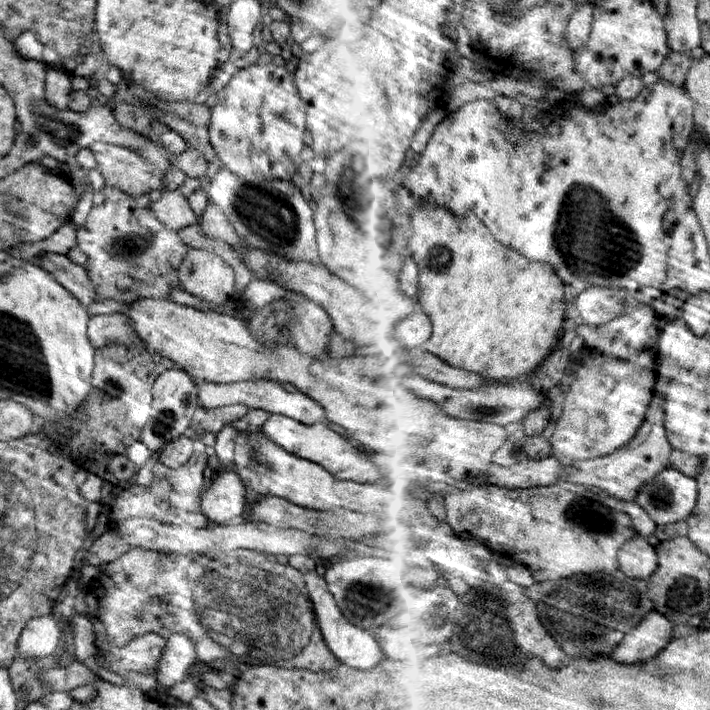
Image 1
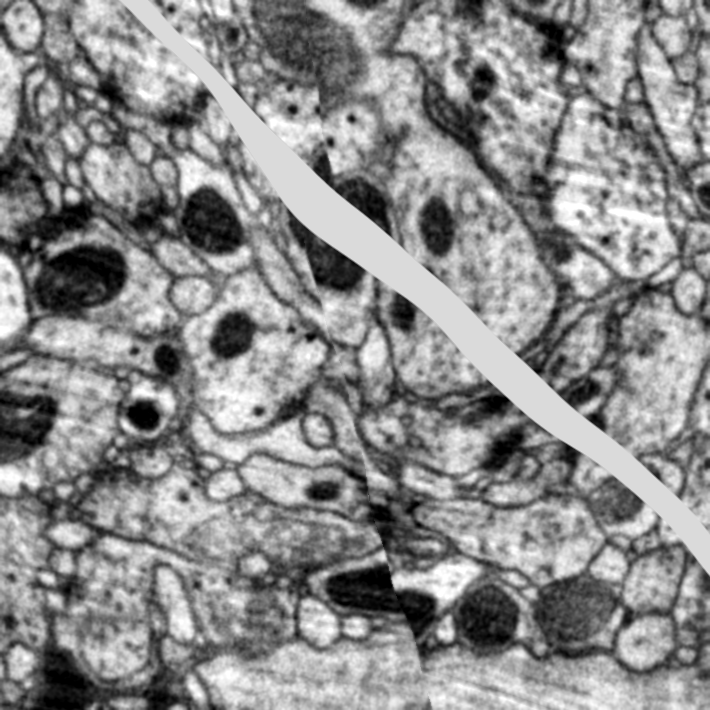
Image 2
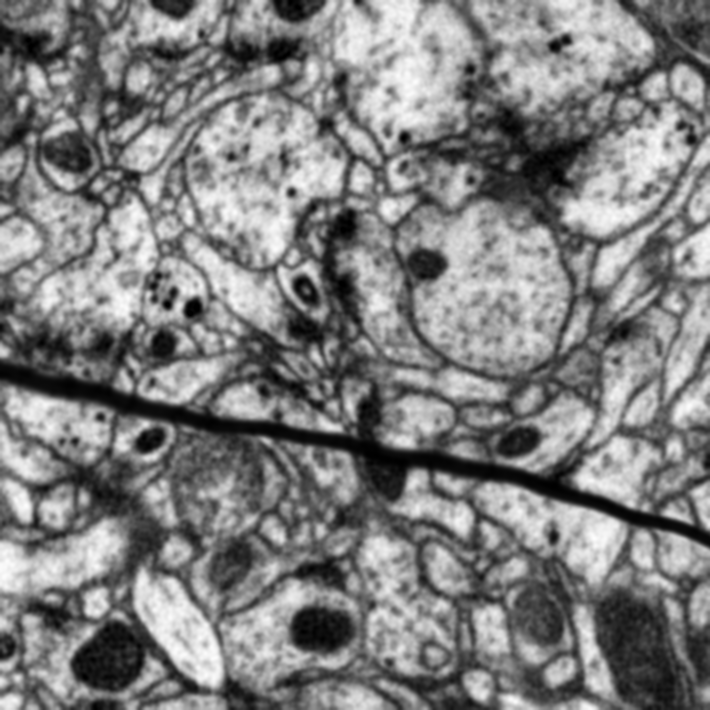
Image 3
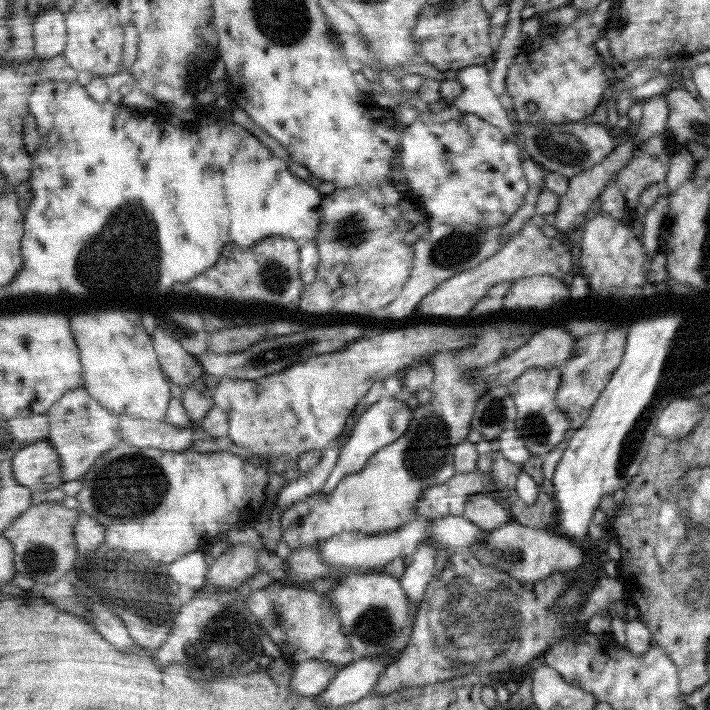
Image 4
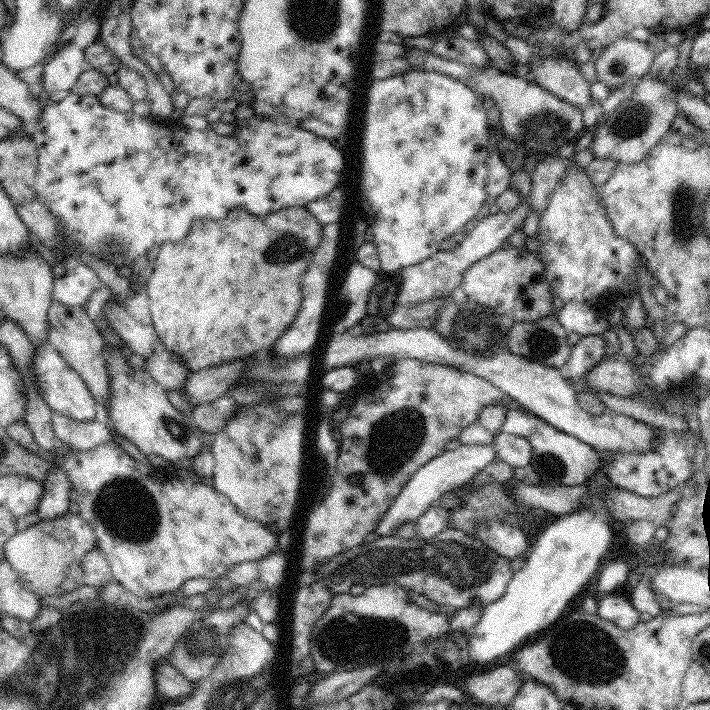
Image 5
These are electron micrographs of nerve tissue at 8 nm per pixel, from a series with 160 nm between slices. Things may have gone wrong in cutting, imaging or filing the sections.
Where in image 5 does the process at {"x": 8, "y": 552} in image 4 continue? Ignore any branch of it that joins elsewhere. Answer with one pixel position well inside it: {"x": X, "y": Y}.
{"x": 4, "y": 590}

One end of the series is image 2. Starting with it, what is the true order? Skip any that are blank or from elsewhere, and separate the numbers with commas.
2, 1, 4, 5, 3

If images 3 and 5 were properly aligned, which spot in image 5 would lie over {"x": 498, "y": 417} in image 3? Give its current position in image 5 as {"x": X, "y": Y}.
{"x": 208, "y": 412}

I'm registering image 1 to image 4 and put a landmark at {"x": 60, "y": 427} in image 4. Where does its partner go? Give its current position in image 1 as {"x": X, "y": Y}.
{"x": 664, "y": 463}

